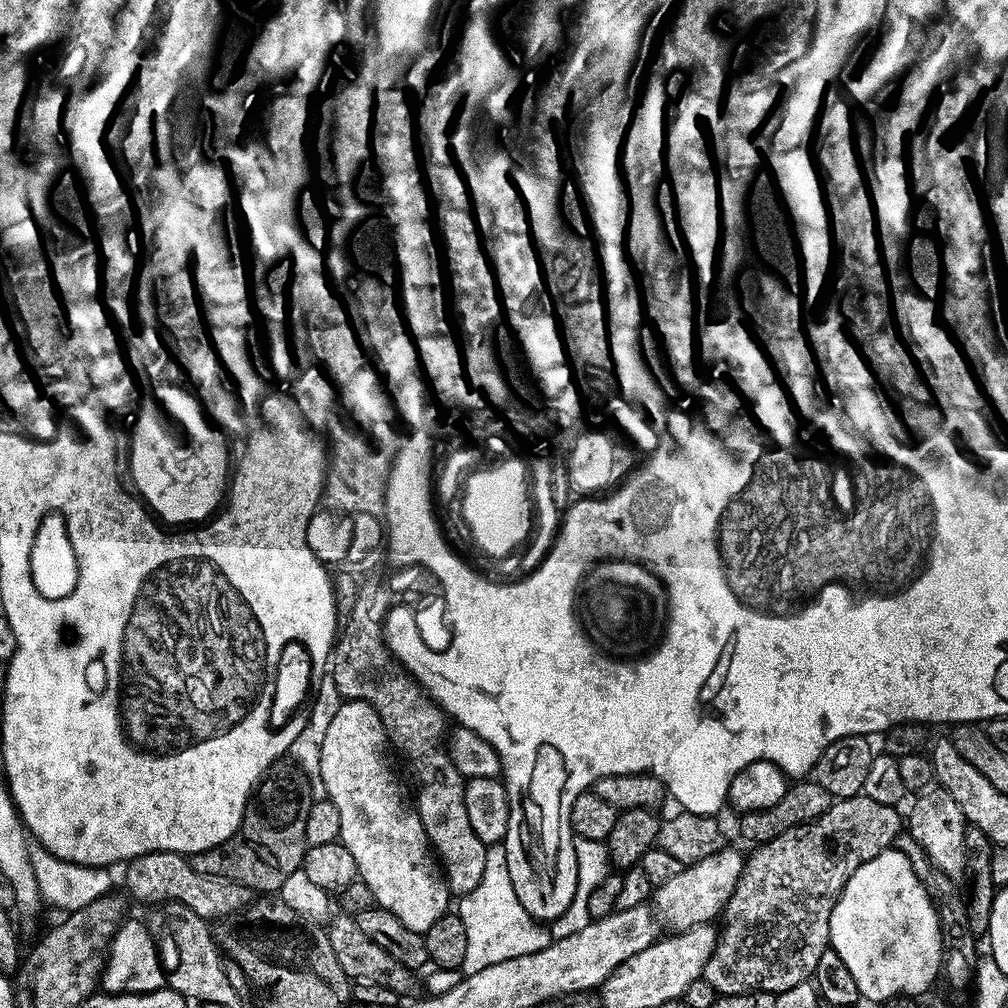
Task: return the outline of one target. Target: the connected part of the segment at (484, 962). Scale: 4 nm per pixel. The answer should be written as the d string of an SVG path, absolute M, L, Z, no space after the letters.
M576 836L574 851L576 854L576 889L574 890L574 898L570 902L570 906L566 906L566 910L562 915L557 920L551 921L552 934L550 934L544 929L547 927L533 919L522 904L518 902L518 896L514 892L513 883L510 879L510 870L507 865L504 846L499 844L487 847L486 866L483 867L482 881L475 887L474 891L459 897L457 901L458 908L456 908L456 912L462 918L463 925L466 928L466 956L460 967L465 975L477 973L479 970L484 970L497 962L508 961L510 958L521 957L523 954L537 953L538 950L542 950L553 940L561 940L570 934L578 934L578 930L582 930L590 923L588 914L590 896L610 874L611 860L608 857L607 847L599 840Z

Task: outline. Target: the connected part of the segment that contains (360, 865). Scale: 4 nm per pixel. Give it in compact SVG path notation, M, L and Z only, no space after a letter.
M344 700L337 714L330 720L321 744L319 778L327 799L338 806L338 814L342 817L339 843L344 844L350 854L354 854L359 879L370 886L379 907L393 912L403 924L410 926L410 930L423 934L449 911L448 881L444 879L443 871L428 842L422 818L417 814L413 801L404 797L404 788L388 761L387 752L390 752L388 736L384 733L374 706L361 700Z

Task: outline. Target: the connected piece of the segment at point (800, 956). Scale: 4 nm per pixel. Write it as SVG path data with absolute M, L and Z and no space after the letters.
M851 796L848 800L836 800L826 814L809 824L800 824L774 838L769 844L761 844L753 856L744 861L744 869L734 886L734 894L722 913L724 929L719 929L711 958L706 962L702 979L714 986L722 996L737 996L743 992L771 992L779 994L790 986L805 983L815 973L818 958L830 947L830 914L844 883L854 870L870 858L889 851L896 837L902 832L902 812L895 804L874 802L874 798Z

